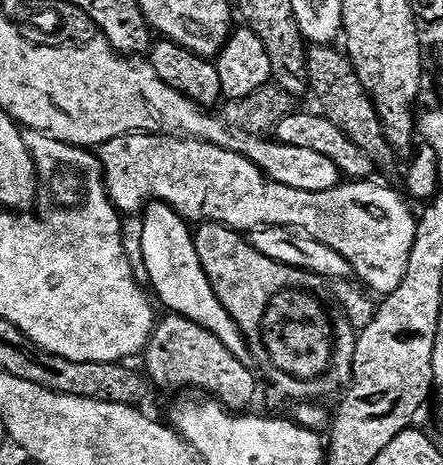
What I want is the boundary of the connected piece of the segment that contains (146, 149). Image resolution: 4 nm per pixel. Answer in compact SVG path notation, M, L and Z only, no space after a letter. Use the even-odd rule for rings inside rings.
M122 135L99 144L97 154L103 165L107 195L115 210L124 216L131 215L134 211L142 212L146 204L154 201L169 205L191 225L204 221L224 223L240 233L250 233L261 227L298 229L329 245L329 249L337 249L337 253L341 253L341 257L349 261L354 278L376 296L386 297L393 293L393 289L397 289L397 285L401 285L401 281L405 281L405 269L409 266L409 253L413 249L417 215L414 210L411 212L412 204L391 187L382 187L379 183L371 183L372 181L343 181L338 187L325 193L305 193L289 189L289 185L281 185L267 178L261 168L253 165L238 151L177 135Z

